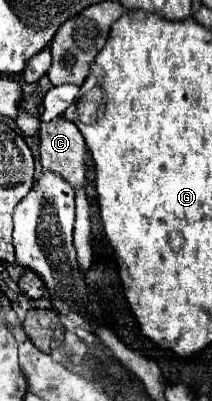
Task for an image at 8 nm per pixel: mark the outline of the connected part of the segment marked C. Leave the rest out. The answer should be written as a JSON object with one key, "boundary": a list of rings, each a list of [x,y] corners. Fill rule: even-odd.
{"boundary":[[[66,117],[40,123],[40,161],[44,169],[60,173],[70,185],[84,185],[86,143],[78,127]]]}

